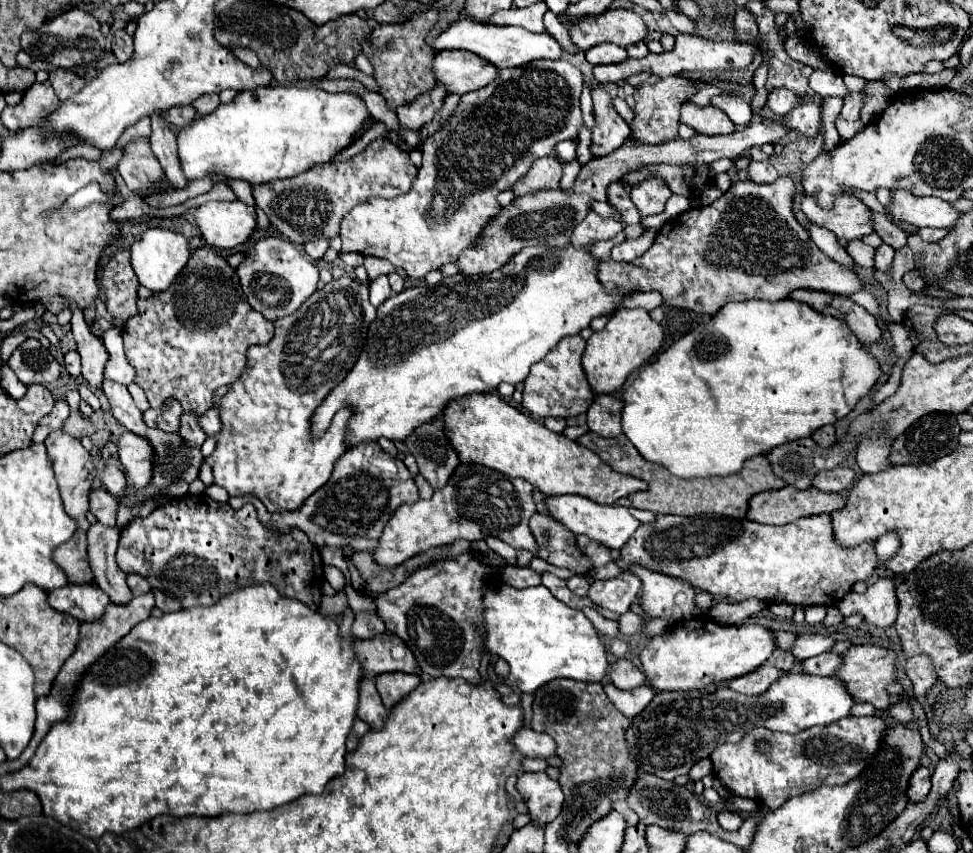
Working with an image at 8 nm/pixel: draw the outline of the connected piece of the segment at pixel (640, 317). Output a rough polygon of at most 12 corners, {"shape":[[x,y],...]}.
{"shape":[[618,309],[592,333],[582,369],[616,393],[662,345],[642,309]]}

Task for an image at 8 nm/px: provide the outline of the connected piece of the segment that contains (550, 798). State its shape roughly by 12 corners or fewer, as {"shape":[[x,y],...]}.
{"shape":[[522,773],[516,791],[538,827],[562,811],[562,787],[546,773]]}

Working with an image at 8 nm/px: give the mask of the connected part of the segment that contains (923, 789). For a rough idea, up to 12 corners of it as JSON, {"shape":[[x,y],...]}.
{"shape":[[918,767],[910,777],[908,803],[920,803],[930,793],[930,771]]}

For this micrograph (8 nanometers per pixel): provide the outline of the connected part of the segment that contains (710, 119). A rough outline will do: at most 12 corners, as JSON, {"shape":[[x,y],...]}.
{"shape":[[686,101],[682,123],[702,135],[726,135],[736,127],[718,107]]}

